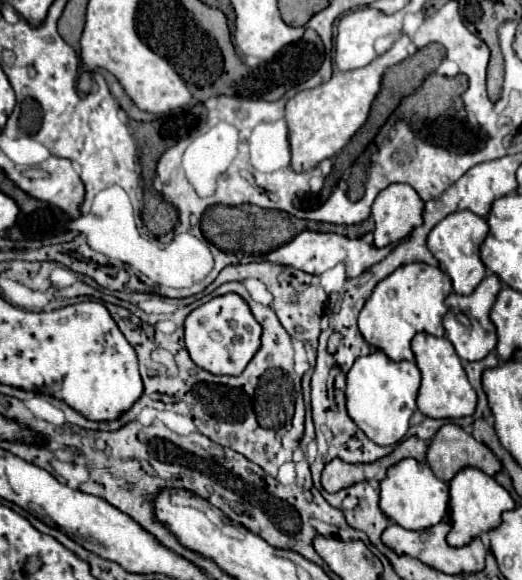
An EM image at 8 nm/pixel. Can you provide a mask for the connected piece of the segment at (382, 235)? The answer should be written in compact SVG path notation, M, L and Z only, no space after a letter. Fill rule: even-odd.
M391 184L373 202L373 220L375 220L375 232L373 232L373 244L375 246L387 246L397 240L403 240L411 234L413 228L423 224L423 210L425 202L409 184Z

